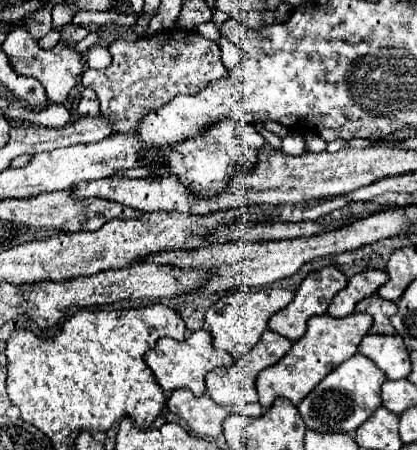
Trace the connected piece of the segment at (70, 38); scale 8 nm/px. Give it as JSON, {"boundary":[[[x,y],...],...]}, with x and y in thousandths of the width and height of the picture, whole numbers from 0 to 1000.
{"boundary":[[[165,49],[165,53],[151,58],[151,98],[161,98],[161,93],[194,93],[209,76],[213,76],[213,67],[204,58]]]}

